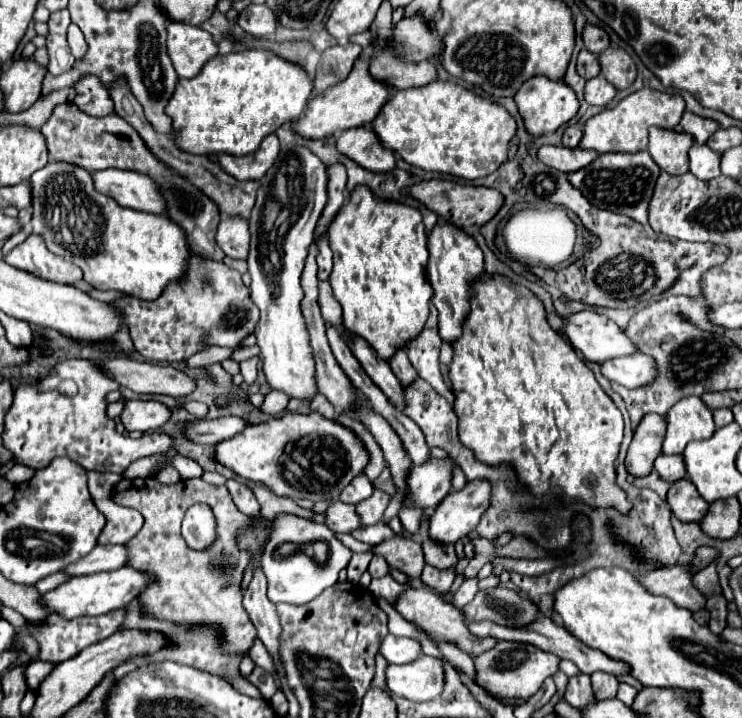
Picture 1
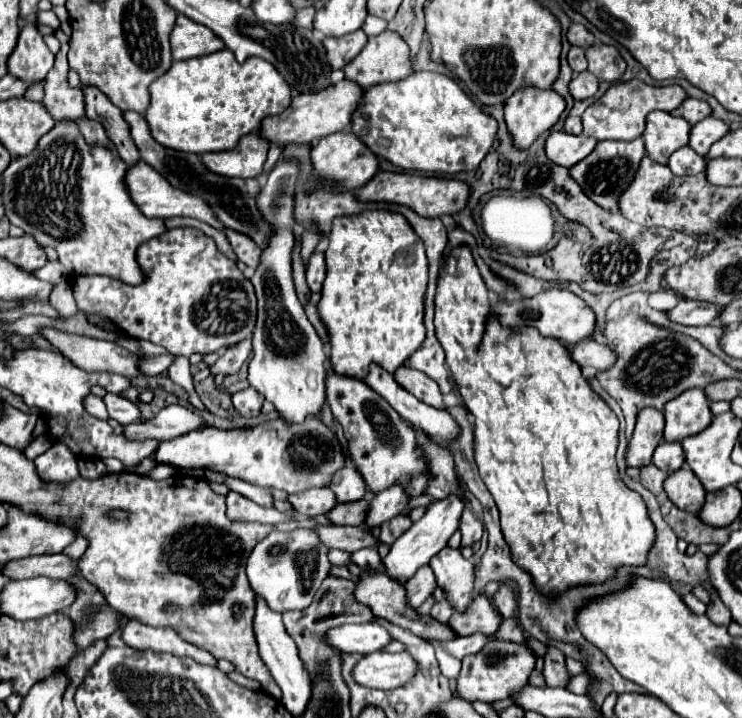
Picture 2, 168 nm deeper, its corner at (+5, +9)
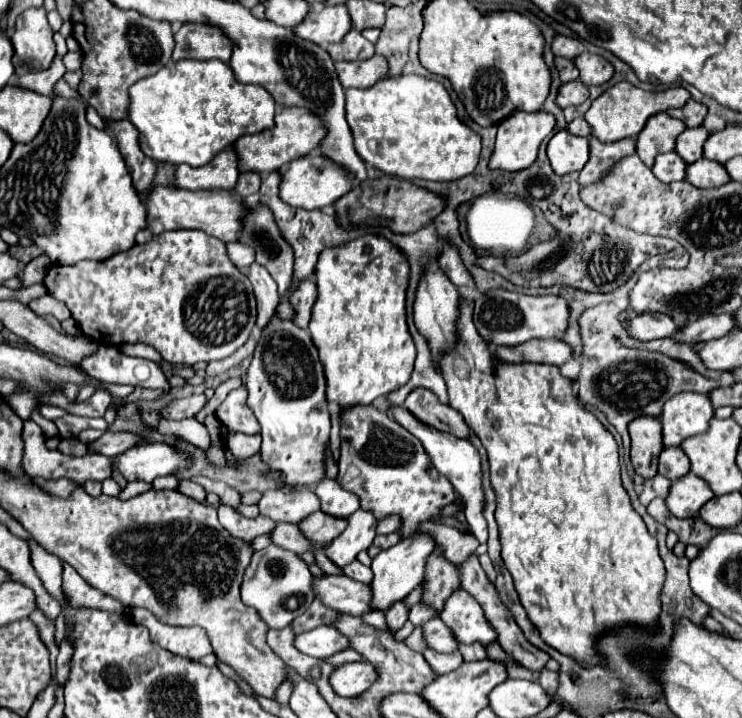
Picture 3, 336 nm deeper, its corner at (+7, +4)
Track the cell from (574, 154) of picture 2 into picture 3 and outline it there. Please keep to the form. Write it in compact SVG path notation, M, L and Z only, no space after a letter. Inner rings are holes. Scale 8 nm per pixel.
M561 130L549 140L547 156L555 174L579 172L589 160L589 140Z

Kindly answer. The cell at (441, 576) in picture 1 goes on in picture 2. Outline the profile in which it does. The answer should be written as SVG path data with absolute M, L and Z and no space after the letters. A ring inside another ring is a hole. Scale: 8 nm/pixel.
M423 567L415 573L415 577L411 577L411 581L405 583L405 591L407 591L407 605L411 605L413 609L417 609L437 587L433 571L429 567Z

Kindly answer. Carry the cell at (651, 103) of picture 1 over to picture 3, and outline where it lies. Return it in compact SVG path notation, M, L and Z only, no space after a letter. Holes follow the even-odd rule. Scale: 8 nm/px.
M619 82L611 88L607 88L599 98L593 100L591 108L585 114L585 120L591 126L591 138L597 138L601 142L617 142L623 138L637 136L643 130L649 116L653 116L657 112L665 112L669 108L679 108L689 98L691 98L691 94L681 86L669 88L663 92L645 92L629 82Z

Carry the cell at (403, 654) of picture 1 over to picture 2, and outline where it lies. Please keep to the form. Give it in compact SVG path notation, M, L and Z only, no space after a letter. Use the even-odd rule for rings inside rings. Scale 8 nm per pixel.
M373 621L373 623L363 623L363 625L339 625L323 633L323 641L325 645L339 649L341 653L367 655L385 647L391 641L391 637L385 627Z

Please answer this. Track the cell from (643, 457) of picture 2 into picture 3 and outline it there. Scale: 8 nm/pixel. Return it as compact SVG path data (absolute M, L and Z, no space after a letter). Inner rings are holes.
M653 416L635 418L629 424L629 434L631 434L631 464L635 472L643 478L653 478L657 474L657 458L663 450L661 420Z

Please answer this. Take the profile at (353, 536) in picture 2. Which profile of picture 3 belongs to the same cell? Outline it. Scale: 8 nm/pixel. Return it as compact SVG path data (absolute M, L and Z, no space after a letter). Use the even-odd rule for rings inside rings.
M289 522L279 524L271 532L271 538L273 538L273 544L283 546L285 550L291 550L291 552L297 552L297 554L313 550L313 544L309 542L309 538L305 538L305 534L299 530L297 524L289 524Z

